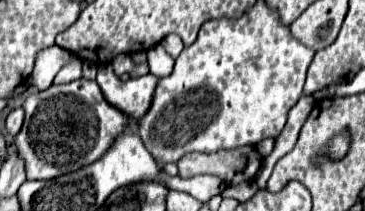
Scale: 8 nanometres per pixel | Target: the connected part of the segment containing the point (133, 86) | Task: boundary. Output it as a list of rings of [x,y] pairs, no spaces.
[[[108,62],[98,66],[96,82],[100,84],[110,104],[118,106],[122,112],[130,114],[136,120],[146,112],[146,106],[150,106],[150,98],[154,94],[154,86],[158,78],[152,72],[148,72],[144,76],[136,76],[136,78],[130,78],[128,82],[122,82],[114,74],[112,64]]]

